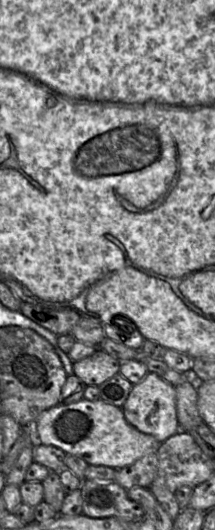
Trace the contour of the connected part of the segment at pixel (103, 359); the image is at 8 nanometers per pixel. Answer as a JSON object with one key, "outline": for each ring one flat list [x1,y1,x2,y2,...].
{"outline":[[97,349,92,355,73,362,73,374,86,386,99,386,120,370,120,361]]}

